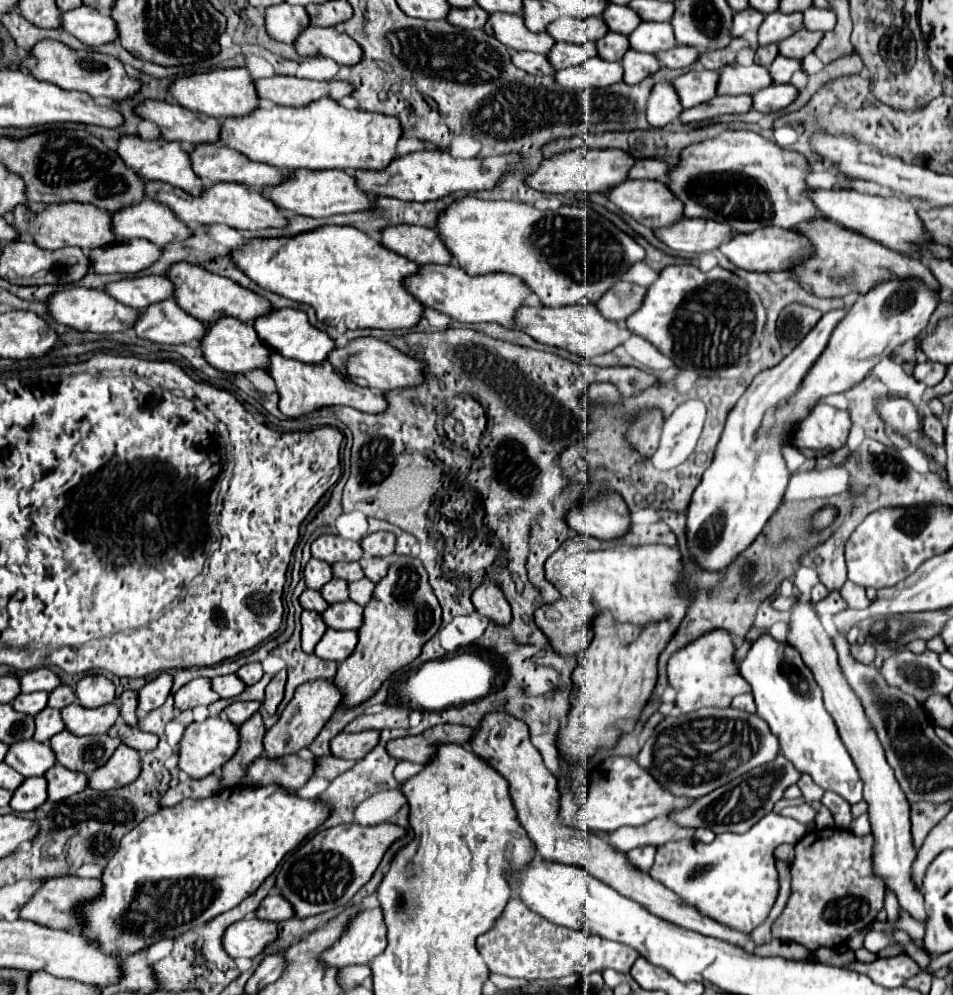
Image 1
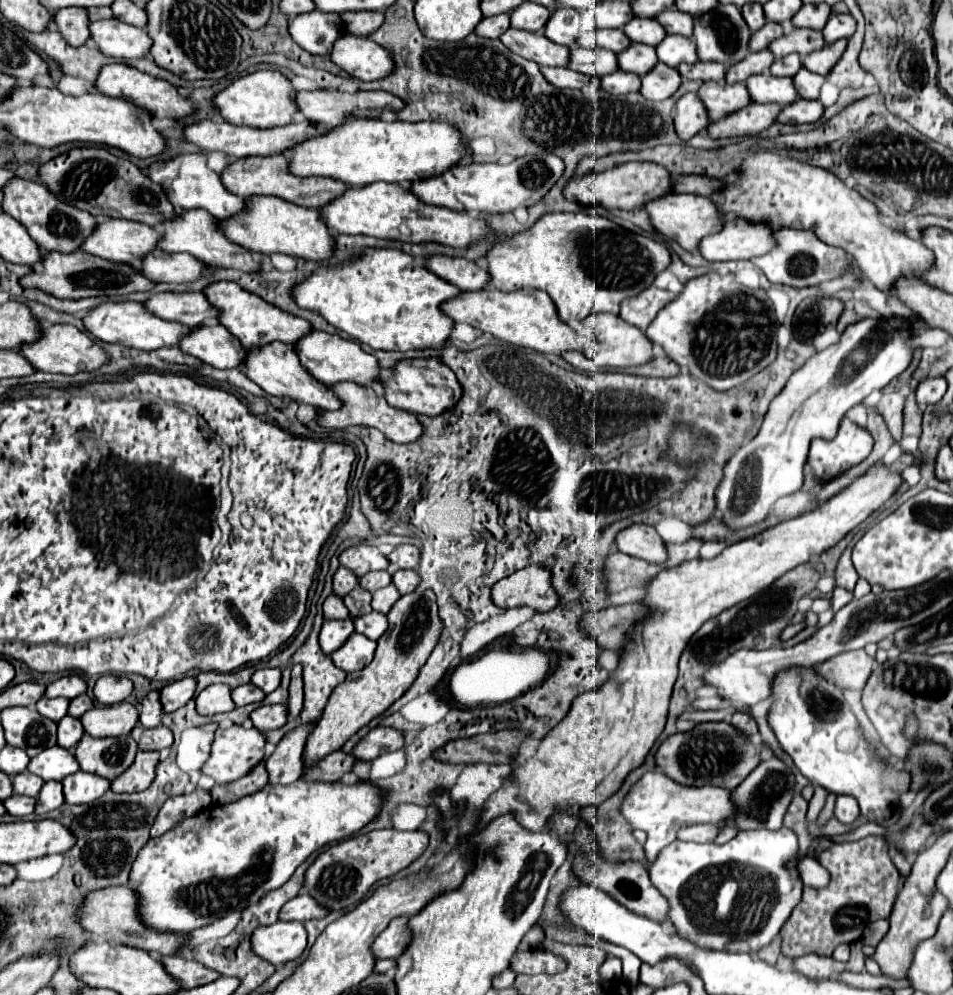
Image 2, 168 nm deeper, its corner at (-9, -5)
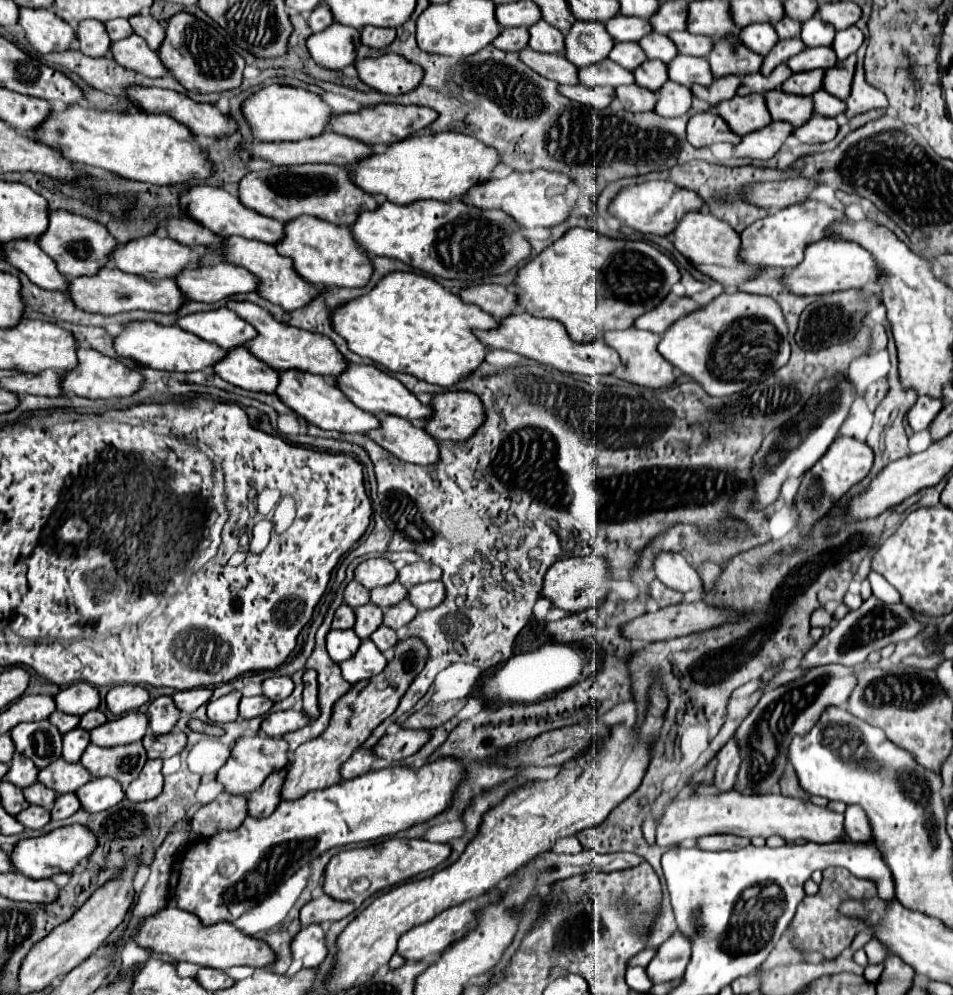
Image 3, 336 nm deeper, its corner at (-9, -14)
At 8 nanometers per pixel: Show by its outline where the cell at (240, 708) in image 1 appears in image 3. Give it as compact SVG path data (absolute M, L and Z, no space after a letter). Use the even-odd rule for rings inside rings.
M288 709L288 711L278 711L270 713L264 723L262 723L262 733L268 737L284 737L286 733L298 731L310 723L310 717L302 709Z

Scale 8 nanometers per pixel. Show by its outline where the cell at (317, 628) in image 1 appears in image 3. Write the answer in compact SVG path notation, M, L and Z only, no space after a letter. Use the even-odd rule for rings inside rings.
M346 629L346 631L330 631L328 637L326 637L326 647L328 647L328 655L336 661L336 663L342 663L346 659L350 659L358 647L360 647L360 639L358 635L352 631L352 629Z

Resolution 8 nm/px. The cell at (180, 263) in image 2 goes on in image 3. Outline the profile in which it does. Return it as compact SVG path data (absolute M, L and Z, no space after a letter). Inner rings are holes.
M224 261L216 267L198 267L198 271L184 271L182 275L178 275L176 283L178 287L182 287L184 295L190 295L192 301L202 301L202 303L218 303L234 295L252 293L252 291L258 291L258 285L260 285L260 281L248 269L232 263L224 263Z

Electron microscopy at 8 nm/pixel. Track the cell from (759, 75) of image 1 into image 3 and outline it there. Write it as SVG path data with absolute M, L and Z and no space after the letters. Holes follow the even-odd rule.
M774 89L766 93L766 101L768 101L768 111L774 121L786 121L794 127L804 125L814 115L812 97L786 95L782 89Z

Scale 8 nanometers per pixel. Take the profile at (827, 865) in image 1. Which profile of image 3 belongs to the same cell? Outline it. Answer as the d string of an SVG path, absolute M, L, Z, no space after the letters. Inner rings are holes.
M842 867L824 869L820 891L816 895L806 895L802 899L802 903L798 905L798 911L796 911L794 921L792 921L792 943L796 943L802 949L802 953L820 951L826 959L838 957L844 949L850 947L854 935L860 929L858 919L850 919L850 917L840 913L840 903L844 899L864 899L864 897L870 899L874 895L876 895L876 887L872 881L858 879Z

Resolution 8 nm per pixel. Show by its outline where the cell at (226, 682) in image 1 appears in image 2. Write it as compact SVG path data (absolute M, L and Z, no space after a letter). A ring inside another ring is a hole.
M242 684L232 688L232 700L236 706L246 706L252 702L260 702L266 694L262 690L258 690L254 684Z

